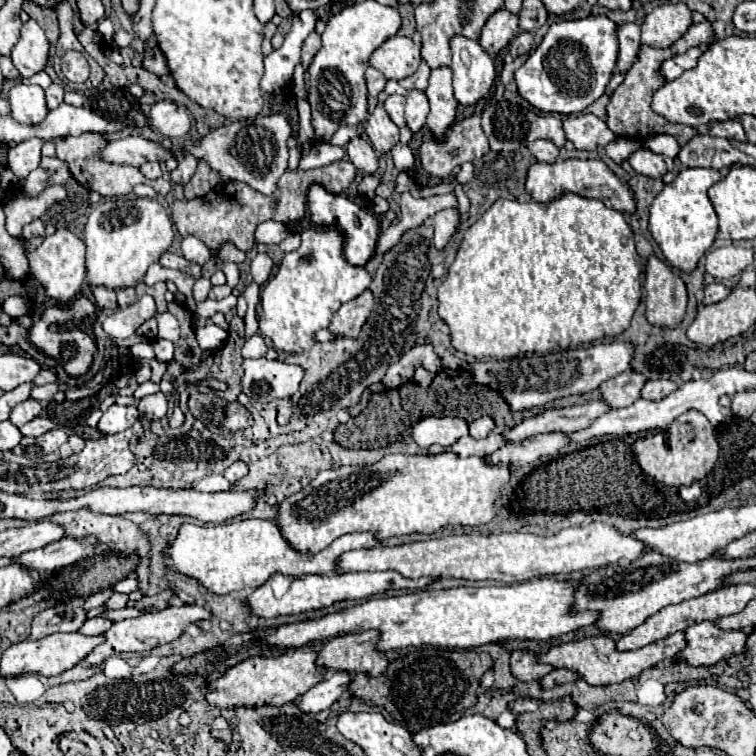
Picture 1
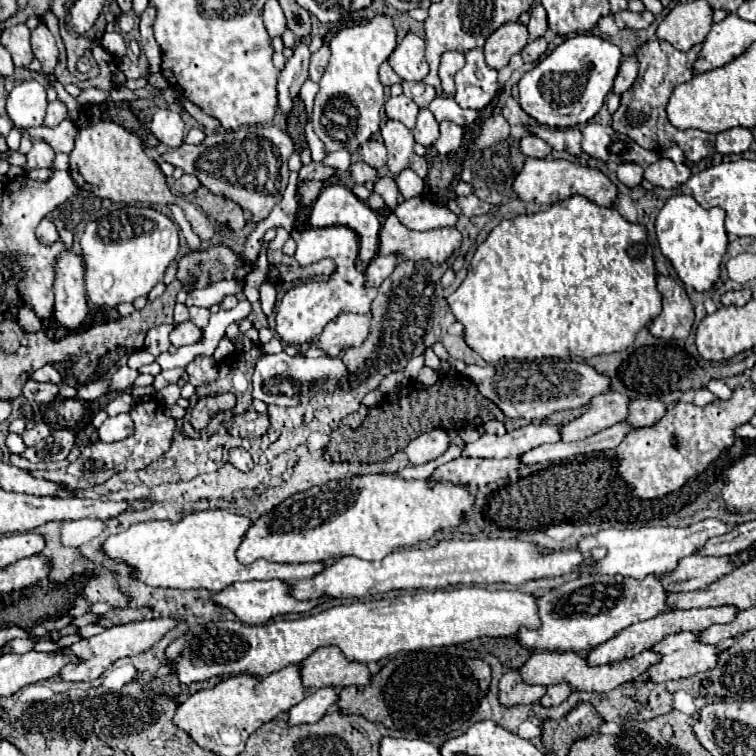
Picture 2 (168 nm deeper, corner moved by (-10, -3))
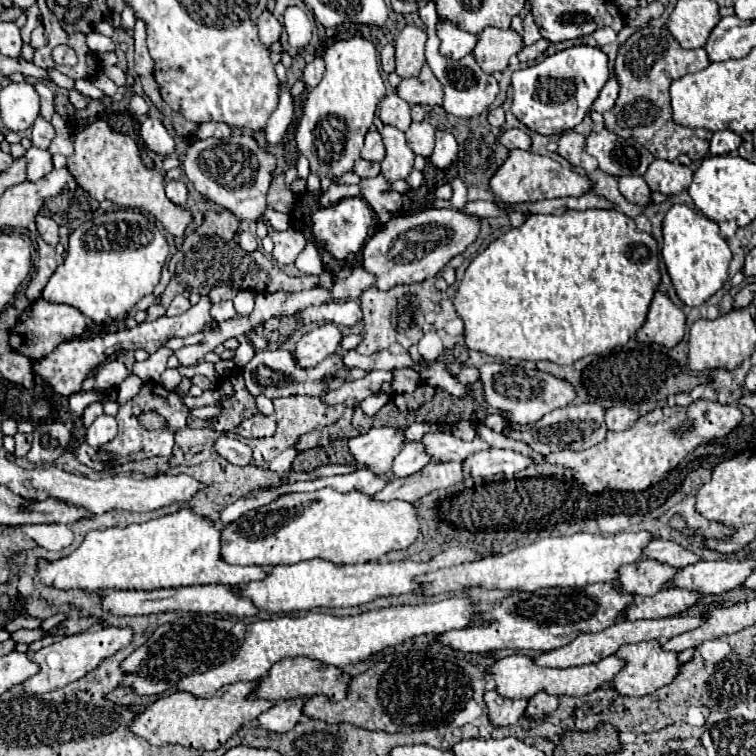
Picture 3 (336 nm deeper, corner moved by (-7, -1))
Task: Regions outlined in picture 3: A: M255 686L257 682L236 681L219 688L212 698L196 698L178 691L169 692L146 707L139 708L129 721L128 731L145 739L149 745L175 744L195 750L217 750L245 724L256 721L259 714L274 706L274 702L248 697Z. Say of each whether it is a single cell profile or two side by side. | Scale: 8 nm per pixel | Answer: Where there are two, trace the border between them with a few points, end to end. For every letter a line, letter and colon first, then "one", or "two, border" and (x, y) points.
A: one

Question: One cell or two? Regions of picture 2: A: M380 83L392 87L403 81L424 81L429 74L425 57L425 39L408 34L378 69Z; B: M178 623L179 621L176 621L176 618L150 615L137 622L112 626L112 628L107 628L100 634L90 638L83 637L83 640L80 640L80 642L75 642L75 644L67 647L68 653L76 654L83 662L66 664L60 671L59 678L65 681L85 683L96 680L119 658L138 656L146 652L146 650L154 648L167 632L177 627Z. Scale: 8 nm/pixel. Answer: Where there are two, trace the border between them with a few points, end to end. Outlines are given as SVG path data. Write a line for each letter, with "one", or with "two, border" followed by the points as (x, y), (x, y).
A: two, border (387, 61), (393, 71), (403, 80)
B: one

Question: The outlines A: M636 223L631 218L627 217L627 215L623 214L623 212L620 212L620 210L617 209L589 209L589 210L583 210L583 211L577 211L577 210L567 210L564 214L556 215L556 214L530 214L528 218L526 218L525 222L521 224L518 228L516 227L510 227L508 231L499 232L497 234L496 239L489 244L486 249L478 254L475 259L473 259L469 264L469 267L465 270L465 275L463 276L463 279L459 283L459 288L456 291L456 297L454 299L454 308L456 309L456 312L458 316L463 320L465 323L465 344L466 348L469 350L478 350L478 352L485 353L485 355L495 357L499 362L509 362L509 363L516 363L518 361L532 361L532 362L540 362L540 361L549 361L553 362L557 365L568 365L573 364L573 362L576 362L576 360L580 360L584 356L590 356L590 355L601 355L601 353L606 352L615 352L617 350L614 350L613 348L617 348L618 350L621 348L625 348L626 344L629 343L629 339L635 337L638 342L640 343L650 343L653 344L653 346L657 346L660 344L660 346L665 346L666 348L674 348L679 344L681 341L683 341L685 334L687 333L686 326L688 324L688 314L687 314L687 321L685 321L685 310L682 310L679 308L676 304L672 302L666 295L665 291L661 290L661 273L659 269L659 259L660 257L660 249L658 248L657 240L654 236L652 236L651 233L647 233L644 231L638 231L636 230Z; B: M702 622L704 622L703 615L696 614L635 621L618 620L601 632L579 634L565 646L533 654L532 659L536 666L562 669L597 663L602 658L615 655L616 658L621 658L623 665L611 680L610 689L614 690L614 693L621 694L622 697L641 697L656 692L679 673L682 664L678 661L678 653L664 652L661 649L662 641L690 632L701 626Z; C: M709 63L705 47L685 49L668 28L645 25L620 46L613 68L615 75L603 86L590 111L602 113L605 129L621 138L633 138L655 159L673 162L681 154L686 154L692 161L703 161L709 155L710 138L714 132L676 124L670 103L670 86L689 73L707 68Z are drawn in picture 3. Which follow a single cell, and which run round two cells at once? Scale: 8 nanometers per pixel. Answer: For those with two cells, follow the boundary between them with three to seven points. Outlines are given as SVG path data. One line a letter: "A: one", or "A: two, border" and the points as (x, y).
A: two, border (659, 289), (653, 294), (646, 317), (636, 330), (635, 336)
B: two, border (661, 641), (649, 640), (625, 643), (615, 654)
C: two, border (614, 75), (618, 84), (618, 94), (612, 106), (602, 113)

